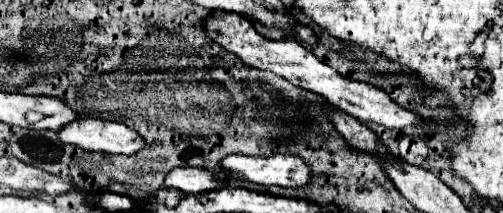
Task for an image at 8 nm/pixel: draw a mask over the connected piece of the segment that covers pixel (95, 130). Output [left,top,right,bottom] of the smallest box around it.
[57,119,143,155]

